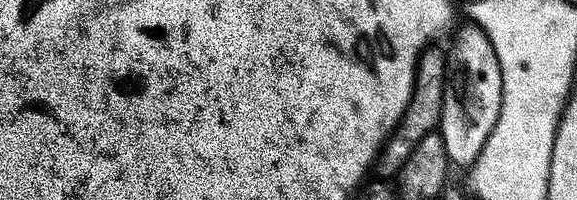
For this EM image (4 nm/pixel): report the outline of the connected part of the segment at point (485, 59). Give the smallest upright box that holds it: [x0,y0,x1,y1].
[438,22,504,138]

